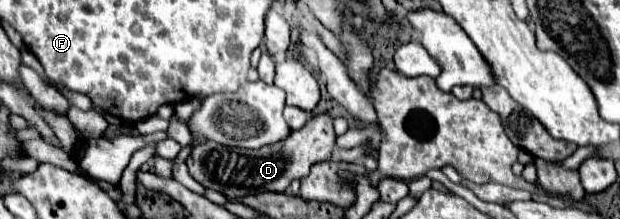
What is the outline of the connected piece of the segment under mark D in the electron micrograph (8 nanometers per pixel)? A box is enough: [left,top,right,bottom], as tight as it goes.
[186,115,334,197]

